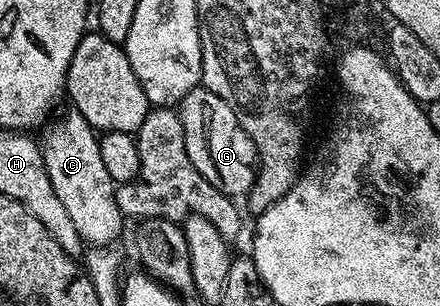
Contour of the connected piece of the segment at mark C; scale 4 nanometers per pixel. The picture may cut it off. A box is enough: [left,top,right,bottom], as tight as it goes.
[39,109,126,247]

